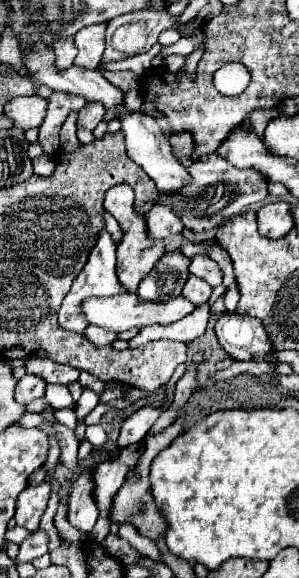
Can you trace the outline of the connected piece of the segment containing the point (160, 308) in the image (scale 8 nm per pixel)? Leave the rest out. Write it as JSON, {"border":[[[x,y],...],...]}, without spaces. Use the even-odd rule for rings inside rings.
{"border":[[[123,293],[123,295],[115,295],[115,297],[99,297],[99,299],[91,299],[83,303],[83,313],[87,317],[87,321],[91,321],[97,327],[109,329],[109,331],[127,331],[131,327],[149,327],[149,325],[171,325],[179,319],[183,319],[185,315],[189,315],[195,309],[195,305],[191,301],[187,301],[185,297],[173,297],[171,301],[165,303],[155,303],[155,301],[141,301],[135,293]]]}

